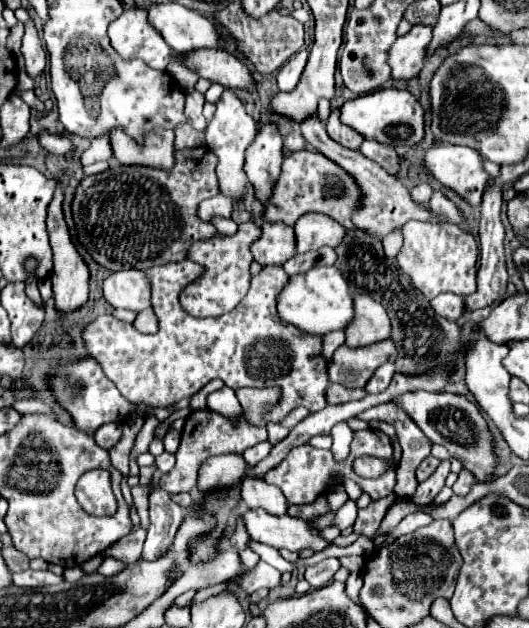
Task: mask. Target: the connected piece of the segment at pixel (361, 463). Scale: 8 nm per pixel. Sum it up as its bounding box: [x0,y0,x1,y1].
[355,438,401,478]

